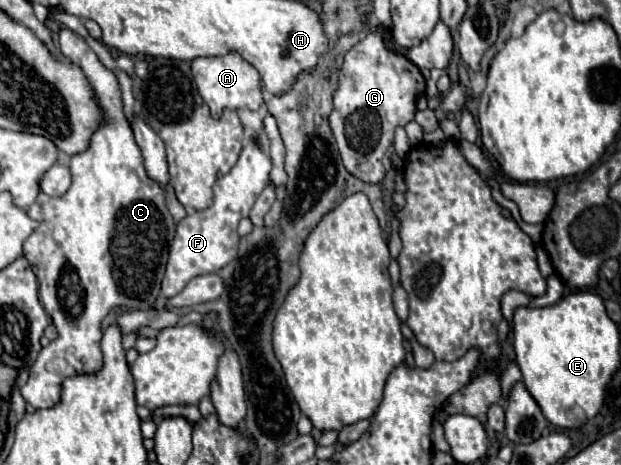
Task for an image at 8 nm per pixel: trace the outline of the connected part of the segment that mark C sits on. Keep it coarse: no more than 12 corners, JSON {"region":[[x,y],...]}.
{"region":[[76,32],[106,122],[24,242],[58,330],[20,390],[102,368],[102,320],[152,310],[174,220],[120,86]]}

